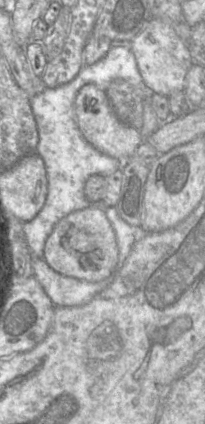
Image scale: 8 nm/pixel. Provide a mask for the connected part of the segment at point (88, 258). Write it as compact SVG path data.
M102 201L62 218L46 240L43 259L62 275L98 282L112 273L118 262L118 254L116 235Z

